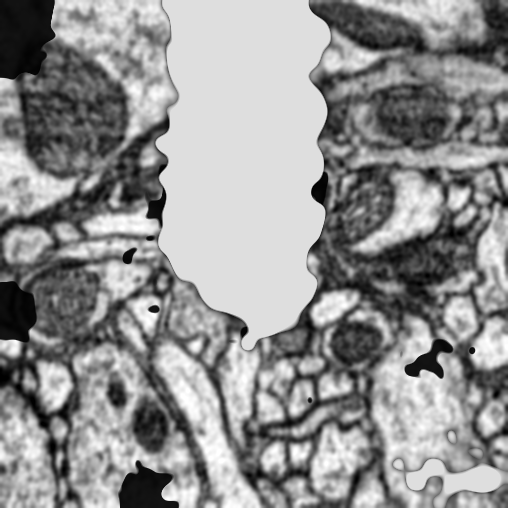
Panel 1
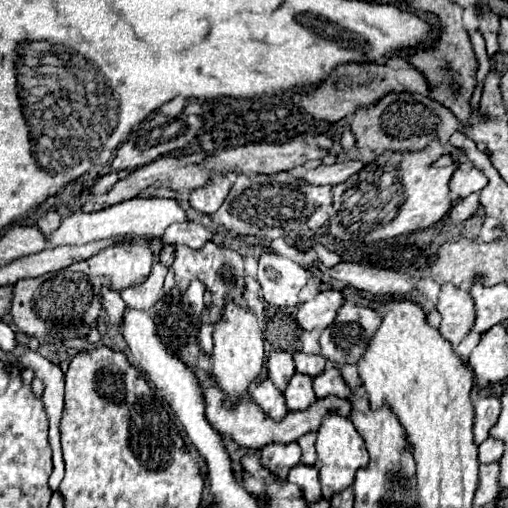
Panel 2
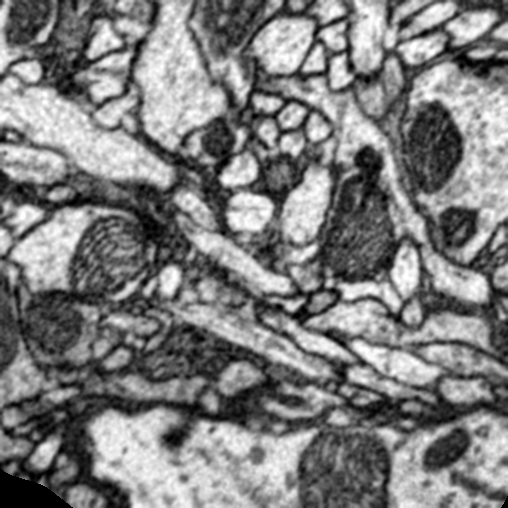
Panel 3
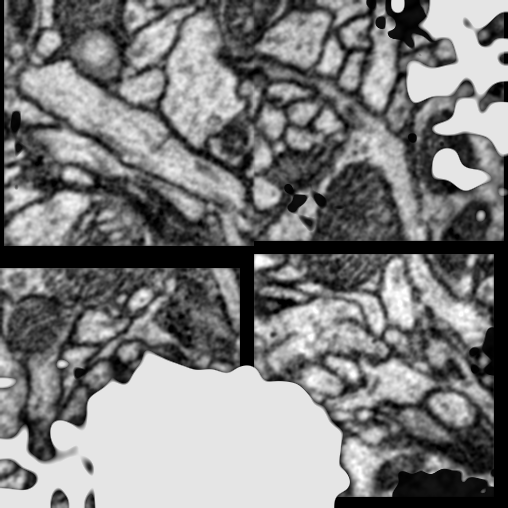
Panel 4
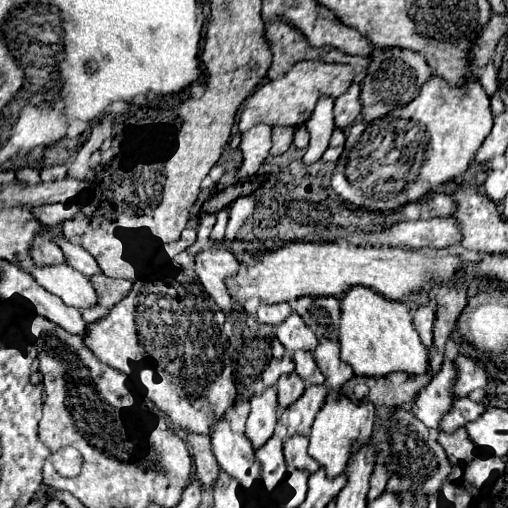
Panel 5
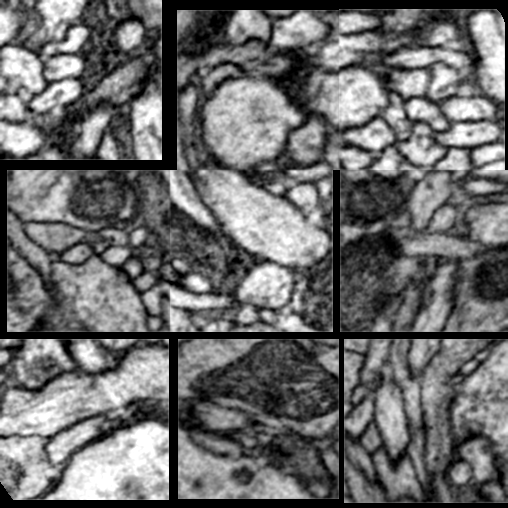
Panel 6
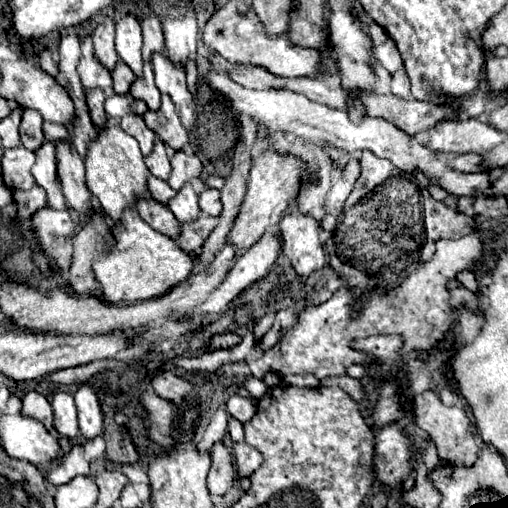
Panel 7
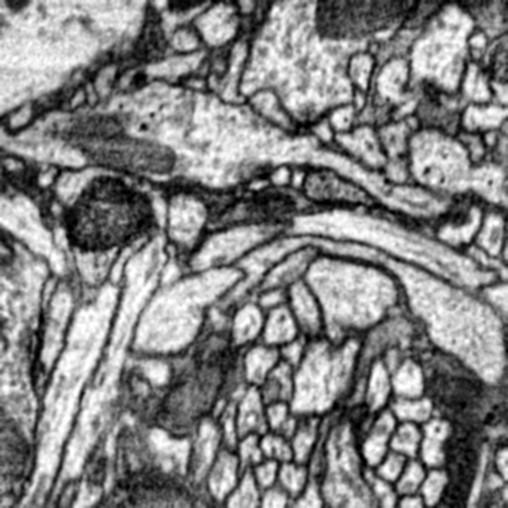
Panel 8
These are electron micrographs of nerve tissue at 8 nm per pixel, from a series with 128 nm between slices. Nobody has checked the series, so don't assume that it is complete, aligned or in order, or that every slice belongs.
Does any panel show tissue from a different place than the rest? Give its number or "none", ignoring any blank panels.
none

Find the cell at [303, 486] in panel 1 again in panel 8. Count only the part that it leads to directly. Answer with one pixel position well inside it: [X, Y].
[266, 474]

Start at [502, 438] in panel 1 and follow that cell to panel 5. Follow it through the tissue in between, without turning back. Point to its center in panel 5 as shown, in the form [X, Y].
[458, 446]

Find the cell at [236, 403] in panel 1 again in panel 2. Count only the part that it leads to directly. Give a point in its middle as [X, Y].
[239, 354]

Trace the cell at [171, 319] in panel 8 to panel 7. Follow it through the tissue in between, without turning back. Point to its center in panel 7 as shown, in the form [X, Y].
[272, 183]

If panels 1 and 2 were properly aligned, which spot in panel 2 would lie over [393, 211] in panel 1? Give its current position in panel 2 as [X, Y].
[394, 213]

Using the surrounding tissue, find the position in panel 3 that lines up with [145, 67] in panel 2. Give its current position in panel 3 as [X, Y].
[256, 467]

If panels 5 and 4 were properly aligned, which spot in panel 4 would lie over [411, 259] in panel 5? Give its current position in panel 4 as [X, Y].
[128, 152]

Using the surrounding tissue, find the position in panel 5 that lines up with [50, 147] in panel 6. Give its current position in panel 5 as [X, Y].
[468, 147]

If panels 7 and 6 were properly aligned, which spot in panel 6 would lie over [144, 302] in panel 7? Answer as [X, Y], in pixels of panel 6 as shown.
[194, 154]

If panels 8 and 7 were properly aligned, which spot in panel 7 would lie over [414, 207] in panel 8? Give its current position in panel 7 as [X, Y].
[143, 379]

